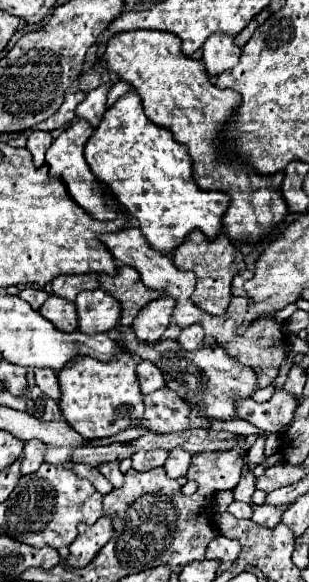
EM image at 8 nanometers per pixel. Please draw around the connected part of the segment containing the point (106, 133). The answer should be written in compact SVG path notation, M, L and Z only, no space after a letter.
M137 93L123 95L111 109L105 111L103 123L95 129L93 137L89 139L85 147L85 159L93 171L93 175L107 185L109 193L115 195L115 199L127 209L131 217L139 221L139 229L143 231L149 245L161 253L171 253L177 245L183 243L189 231L199 229L207 239L215 239L219 233L223 233L223 215L229 207L229 195L227 193L207 193L199 189L197 181L193 179L193 165L187 147L179 145L173 135L155 123L151 123L141 105L141 97Z

